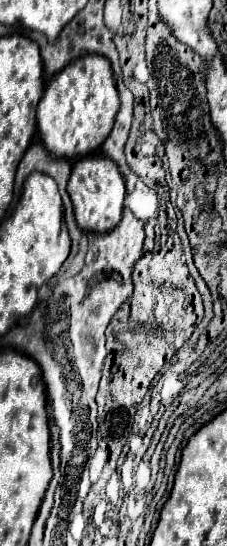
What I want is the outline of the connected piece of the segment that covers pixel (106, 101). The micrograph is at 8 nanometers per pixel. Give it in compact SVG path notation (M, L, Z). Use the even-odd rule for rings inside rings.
M83 55L59 71L47 85L37 105L39 137L51 157L77 159L89 155L99 149L111 133L117 111L119 95L111 63L103 55Z

